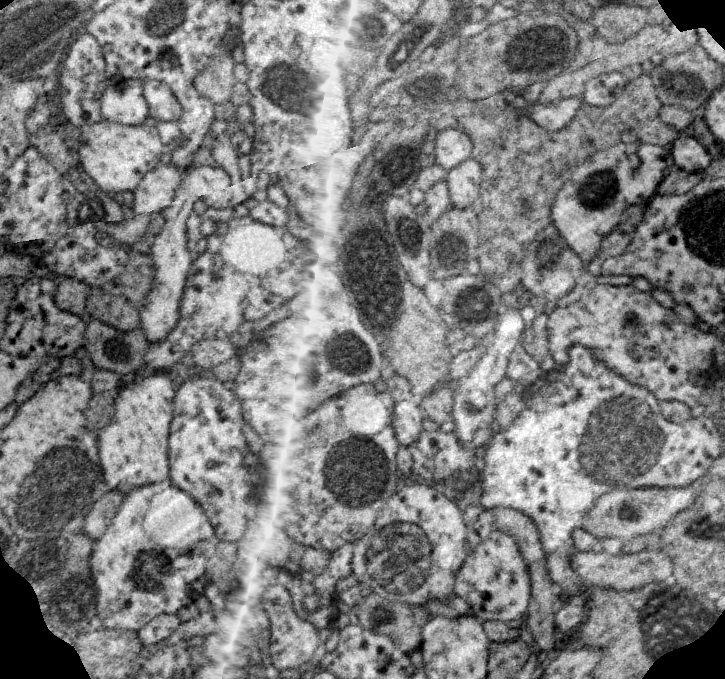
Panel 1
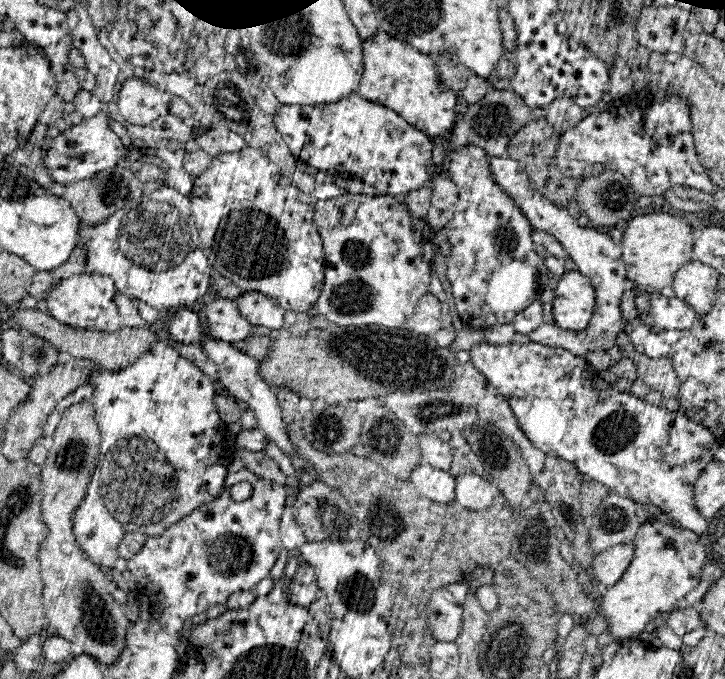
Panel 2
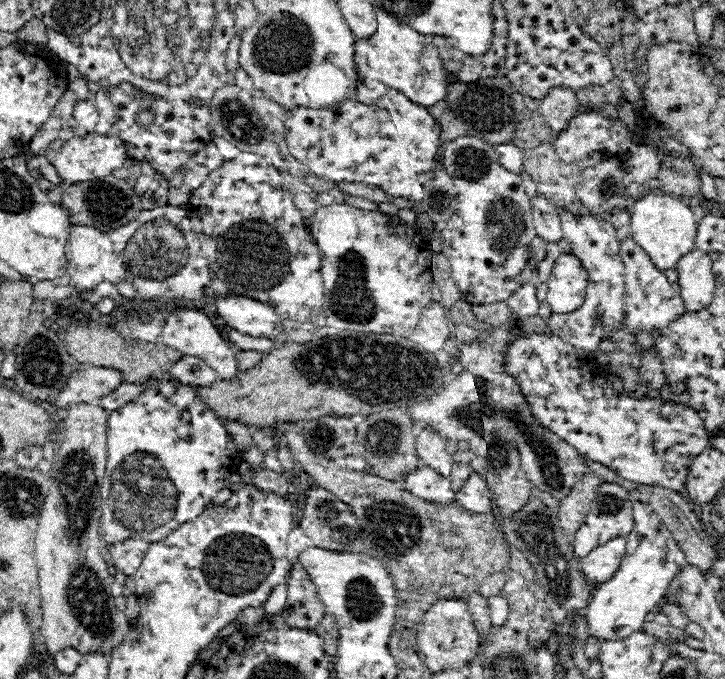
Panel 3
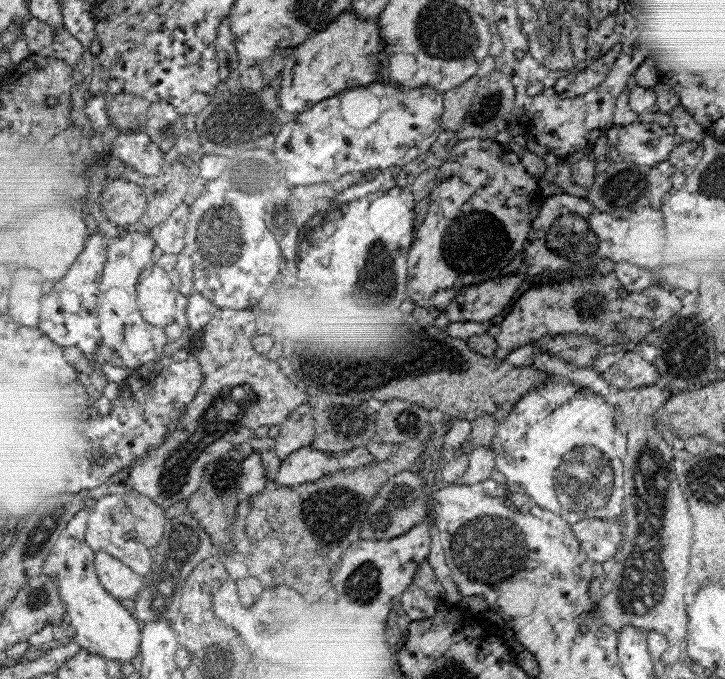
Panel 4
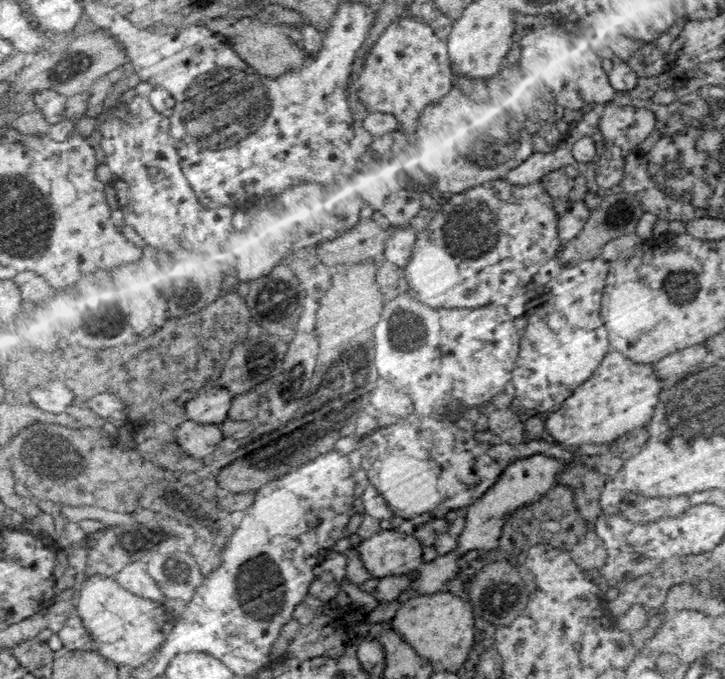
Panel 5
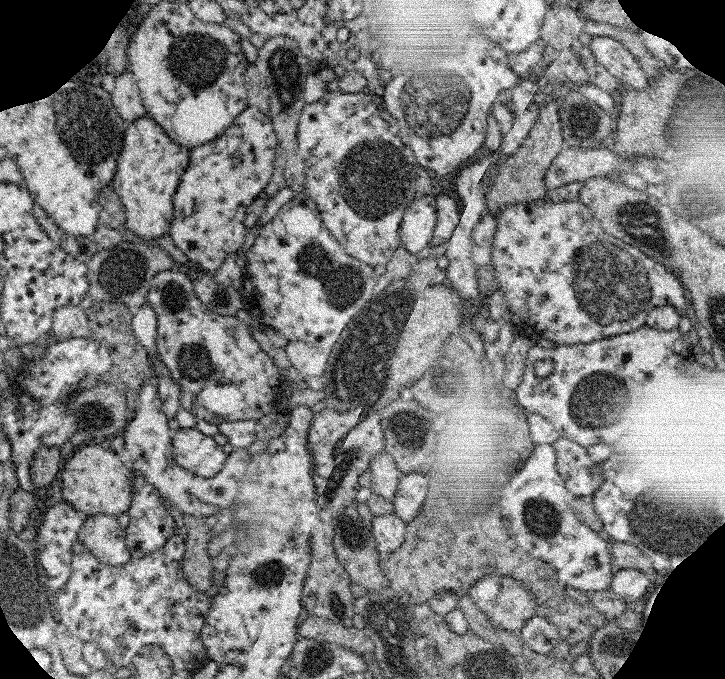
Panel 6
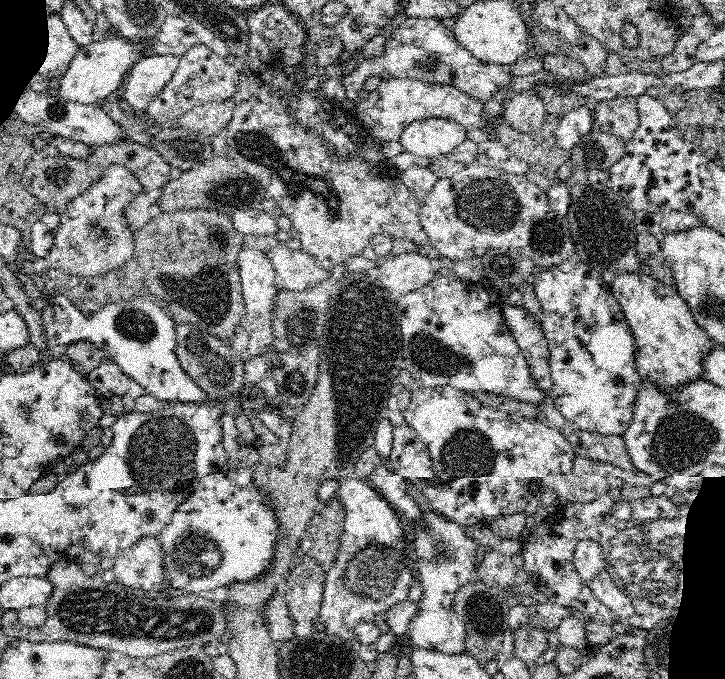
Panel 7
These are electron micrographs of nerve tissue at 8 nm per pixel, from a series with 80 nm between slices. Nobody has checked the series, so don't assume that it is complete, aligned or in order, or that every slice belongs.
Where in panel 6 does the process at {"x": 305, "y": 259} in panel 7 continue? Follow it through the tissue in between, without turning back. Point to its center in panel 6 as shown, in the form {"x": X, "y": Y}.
{"x": 386, "y": 477}

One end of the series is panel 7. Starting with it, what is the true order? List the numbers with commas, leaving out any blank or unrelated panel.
7, 4, 3, 6, 2, 1, 5

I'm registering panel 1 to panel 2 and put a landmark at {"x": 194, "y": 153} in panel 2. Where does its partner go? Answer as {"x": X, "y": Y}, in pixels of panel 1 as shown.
{"x": 309, "y": 568}

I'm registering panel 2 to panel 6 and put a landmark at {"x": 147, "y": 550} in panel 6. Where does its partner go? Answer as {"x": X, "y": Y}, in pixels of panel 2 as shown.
{"x": 677, "y": 328}

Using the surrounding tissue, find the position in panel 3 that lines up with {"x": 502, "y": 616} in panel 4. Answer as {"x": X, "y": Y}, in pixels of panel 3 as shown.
{"x": 225, "y": 629}

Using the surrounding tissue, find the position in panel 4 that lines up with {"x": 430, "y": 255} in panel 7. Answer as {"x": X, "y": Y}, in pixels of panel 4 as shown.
{"x": 275, "y": 291}

